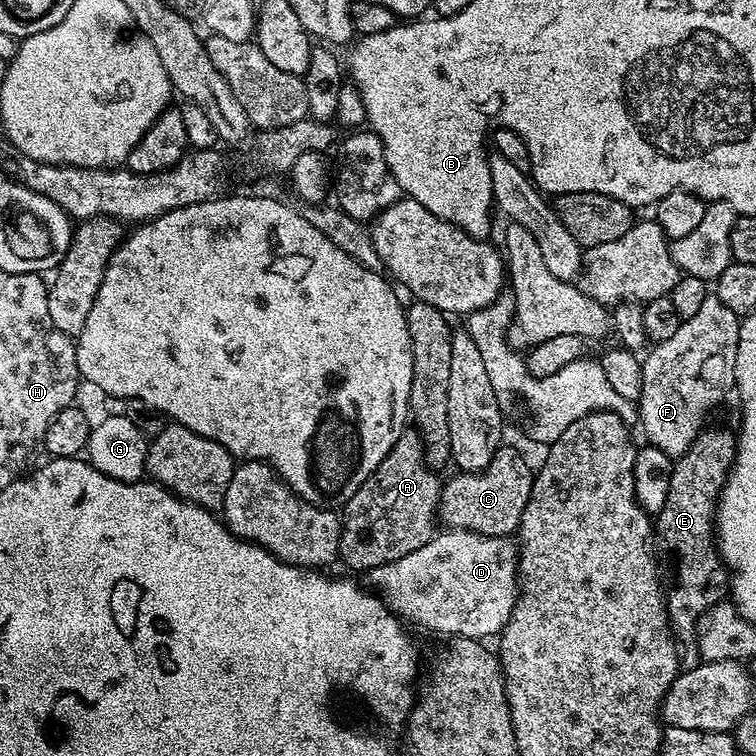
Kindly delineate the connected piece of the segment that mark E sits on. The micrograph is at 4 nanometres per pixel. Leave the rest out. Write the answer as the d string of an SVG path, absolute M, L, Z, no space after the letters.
M705 427L680 456L675 457L670 478L670 494L666 506L655 513L654 532L659 543L676 555L676 585L666 592L669 609L674 610L671 621L681 669L697 668L702 663L696 649L696 622L711 604L721 603L726 596L730 573L724 567L714 547L714 513L721 488L736 456L736 436L720 428Z

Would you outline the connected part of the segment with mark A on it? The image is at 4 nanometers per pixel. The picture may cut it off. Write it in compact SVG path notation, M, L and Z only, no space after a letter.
M406 430L394 442L390 454L382 458L378 470L342 505L339 555L342 564L344 560L346 567L366 574L371 568L406 558L418 546L426 546L438 531L442 480L436 476L439 475L424 462L419 432Z

